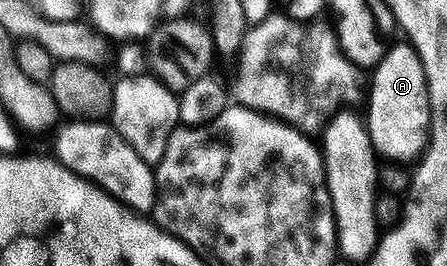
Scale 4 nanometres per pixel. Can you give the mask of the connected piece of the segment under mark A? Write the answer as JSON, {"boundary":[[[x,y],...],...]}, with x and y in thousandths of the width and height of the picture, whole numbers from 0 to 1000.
{"boundary":[[[915,165],[899,169],[868,169],[857,192],[857,218],[834,252],[832,278],[839,282],[830,293],[817,470],[841,583],[895,617],[919,617],[955,560],[955,508],[964,500],[964,410],[951,256],[942,256],[942,226],[926,180]]]}

